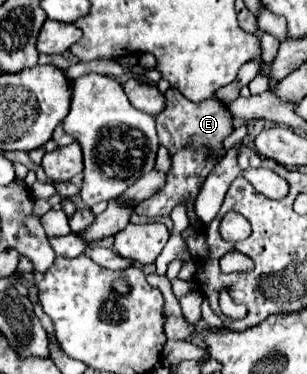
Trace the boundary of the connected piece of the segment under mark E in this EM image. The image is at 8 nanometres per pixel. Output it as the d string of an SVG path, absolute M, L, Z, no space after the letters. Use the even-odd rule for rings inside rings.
M170 88L165 93L165 98L165 110L155 117L155 123L161 146L165 146L171 154L171 170L167 172L165 186L159 192L155 192L151 198L147 198L143 204L137 204L133 212L143 216L157 216L157 214L169 216L175 206L185 204L189 228L195 230L201 226L201 222L195 216L193 204L205 178L215 168L215 164L225 156L223 140L233 132L233 116L227 110L227 106L215 98L195 104L175 88Z

